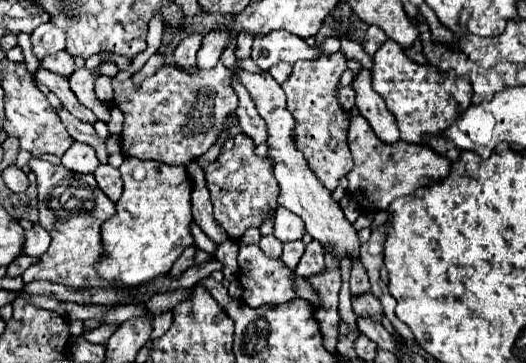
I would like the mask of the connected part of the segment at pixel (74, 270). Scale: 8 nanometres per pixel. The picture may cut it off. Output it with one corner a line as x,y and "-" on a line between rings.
31,158
29,168
37,174
39,214
51,220
51,228
57,234
51,234
51,246
41,260
23,272
23,281
28,284
35,280
46,280
71,288
107,287
107,281
97,276
93,264
99,260
103,250
99,226
115,214
115,204
101,192
93,174
75,174
61,164
55,166
41,158

